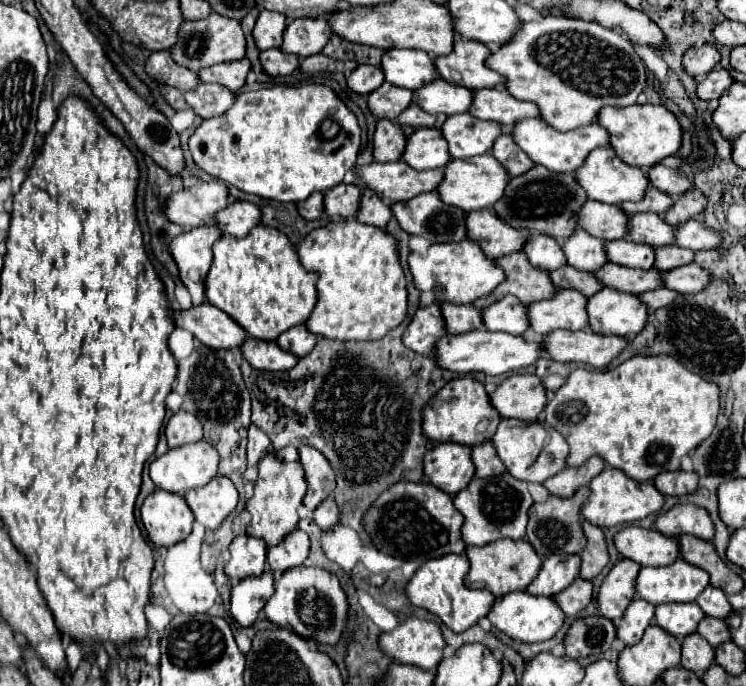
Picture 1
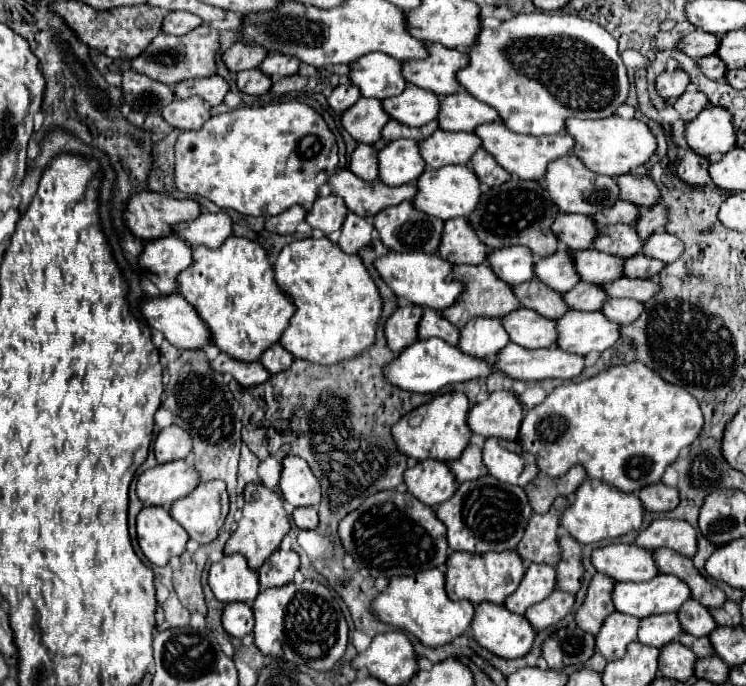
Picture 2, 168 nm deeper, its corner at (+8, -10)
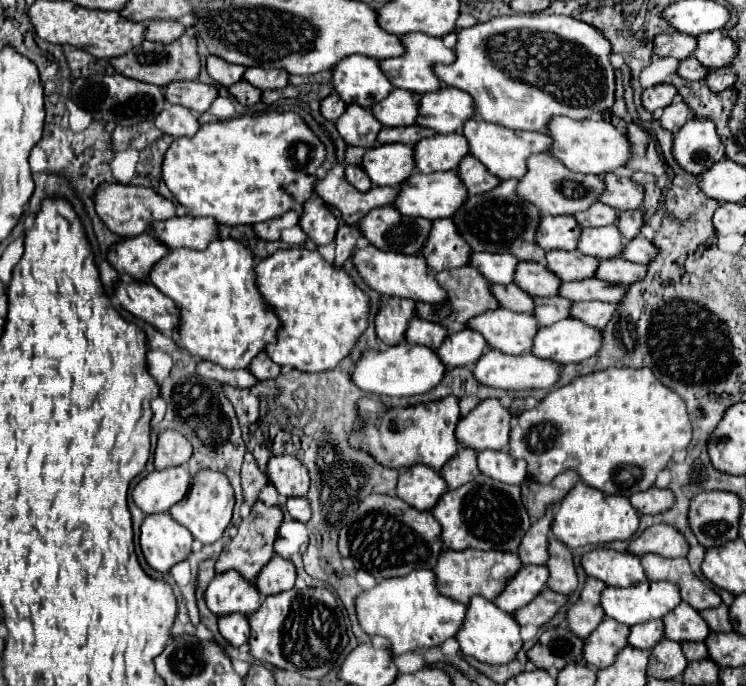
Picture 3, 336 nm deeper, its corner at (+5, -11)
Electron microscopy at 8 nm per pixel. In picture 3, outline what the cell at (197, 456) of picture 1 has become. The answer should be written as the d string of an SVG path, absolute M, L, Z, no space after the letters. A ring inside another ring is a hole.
M182 466L154 470L136 484L132 490L132 500L144 514L168 512L170 506L188 494L188 488L190 474Z

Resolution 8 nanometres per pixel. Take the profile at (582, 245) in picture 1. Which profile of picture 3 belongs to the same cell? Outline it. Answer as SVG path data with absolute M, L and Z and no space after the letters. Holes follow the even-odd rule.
M518 262L514 284L530 296L556 296L560 288L560 280L548 272L542 264L536 262Z

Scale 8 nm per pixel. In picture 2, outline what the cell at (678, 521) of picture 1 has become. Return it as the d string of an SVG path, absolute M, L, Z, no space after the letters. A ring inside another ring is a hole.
M655 519L639 533L635 543L643 549L669 547L685 557L693 557L697 553L697 531L693 525L679 519Z

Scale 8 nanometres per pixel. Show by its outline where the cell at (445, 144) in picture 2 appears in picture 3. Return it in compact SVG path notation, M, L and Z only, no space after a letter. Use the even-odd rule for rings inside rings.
M434 134L414 146L416 170L430 174L438 170L456 170L456 164L468 154L468 140L460 134Z

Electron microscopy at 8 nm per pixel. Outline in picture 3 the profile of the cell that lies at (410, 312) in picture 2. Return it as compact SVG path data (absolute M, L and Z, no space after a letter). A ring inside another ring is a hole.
M390 296L378 308L376 318L374 318L376 334L386 346L400 344L404 340L404 332L408 328L408 322L414 318L414 306L416 304L408 298Z

